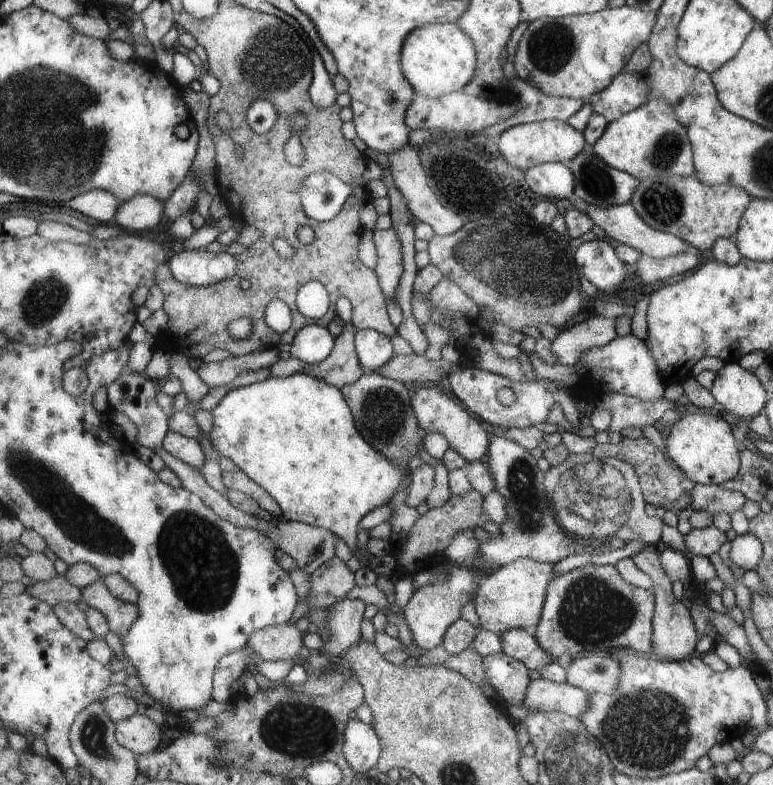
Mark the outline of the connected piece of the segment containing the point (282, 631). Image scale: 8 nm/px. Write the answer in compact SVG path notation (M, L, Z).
M297 624L267 626L250 636L248 644L257 650L261 661L295 659L303 648L306 633Z

